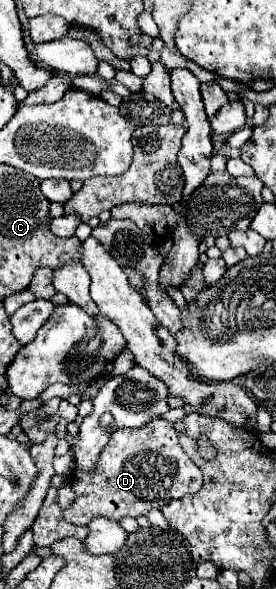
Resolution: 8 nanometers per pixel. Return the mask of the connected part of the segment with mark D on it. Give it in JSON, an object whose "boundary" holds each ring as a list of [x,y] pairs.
{"boundary":[[[153,419],[137,429],[113,429],[107,447],[103,447],[93,471],[75,471],[75,503],[63,511],[65,521],[87,525],[93,517],[119,521],[121,517],[139,517],[151,509],[161,509],[173,499],[197,493],[203,485],[199,467],[185,455],[179,445],[173,423]]]}

